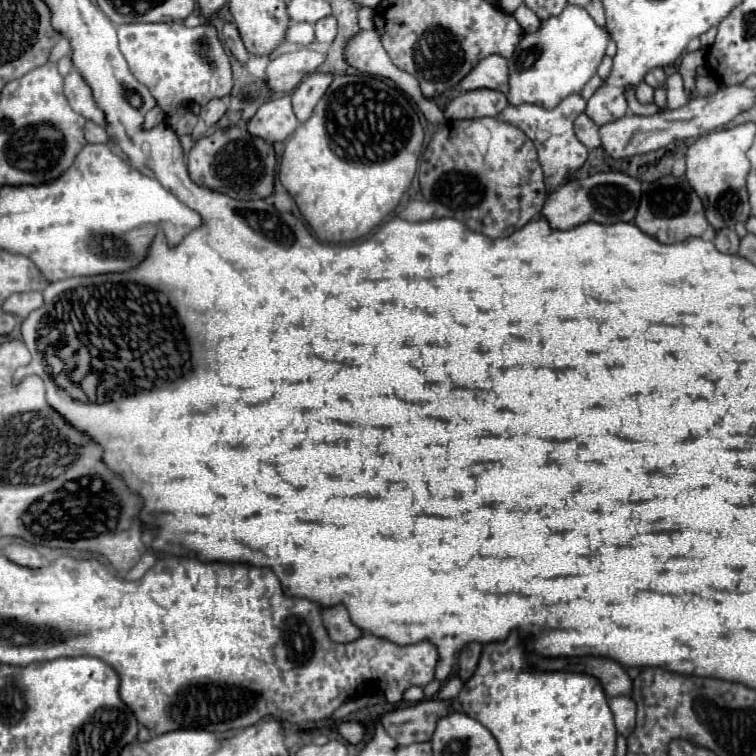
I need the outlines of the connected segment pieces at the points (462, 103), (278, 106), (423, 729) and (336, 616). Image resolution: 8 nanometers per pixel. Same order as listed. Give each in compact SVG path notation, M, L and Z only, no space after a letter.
M472 90L472 92L464 92L464 94L456 96L448 104L444 114L448 120L474 120L474 118L496 116L506 106L508 106L508 100L502 92Z
M290 96L264 102L258 112L248 120L248 132L270 144L286 140L298 126L298 120L292 112Z
M422 700L406 708L394 708L380 716L384 730L398 742L408 746L414 742L428 742L434 734L436 722L450 714L450 706L442 700Z
M344 606L324 608L322 616L324 616L324 624L328 628L328 634L334 642L352 642L362 634L362 630L350 622L350 616Z

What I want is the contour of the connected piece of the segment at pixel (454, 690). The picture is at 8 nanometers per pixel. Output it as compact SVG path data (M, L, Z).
M450 678L450 680L446 680L444 684L442 684L442 690L440 690L440 698L444 698L444 700L454 700L456 696L458 696L458 692L462 690L462 686L464 686L464 682L460 680L460 678Z

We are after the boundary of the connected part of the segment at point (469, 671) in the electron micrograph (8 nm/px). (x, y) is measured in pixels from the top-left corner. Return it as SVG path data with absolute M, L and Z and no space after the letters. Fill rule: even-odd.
M472 642L468 646L464 646L464 650L460 652L460 658L458 658L458 668L460 668L460 678L466 682L472 678L476 666L478 666L478 660L480 660L480 654L482 654L482 644L478 642Z

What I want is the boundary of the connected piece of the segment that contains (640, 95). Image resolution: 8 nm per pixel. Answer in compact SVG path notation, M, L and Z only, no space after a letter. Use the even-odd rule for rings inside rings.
M642 82L638 88L636 88L636 98L640 104L648 104L654 100L654 88L648 86L646 82Z

